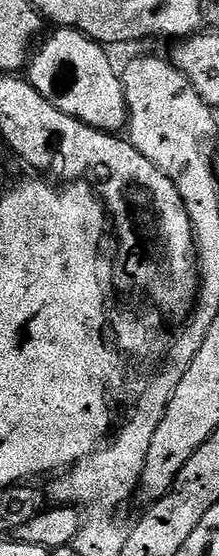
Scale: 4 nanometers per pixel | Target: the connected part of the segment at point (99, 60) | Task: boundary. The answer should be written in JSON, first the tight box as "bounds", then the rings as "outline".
{"bounds":[28,27,128,134],"outline":[[[58,27],[53,31],[55,33],[46,42],[43,40],[33,50],[28,62],[30,85],[36,87],[36,91],[40,91],[40,95],[52,103],[52,107],[93,129],[113,134],[125,130],[128,125],[125,91],[119,70],[114,70],[106,54],[109,52],[91,37],[75,29]]]}

